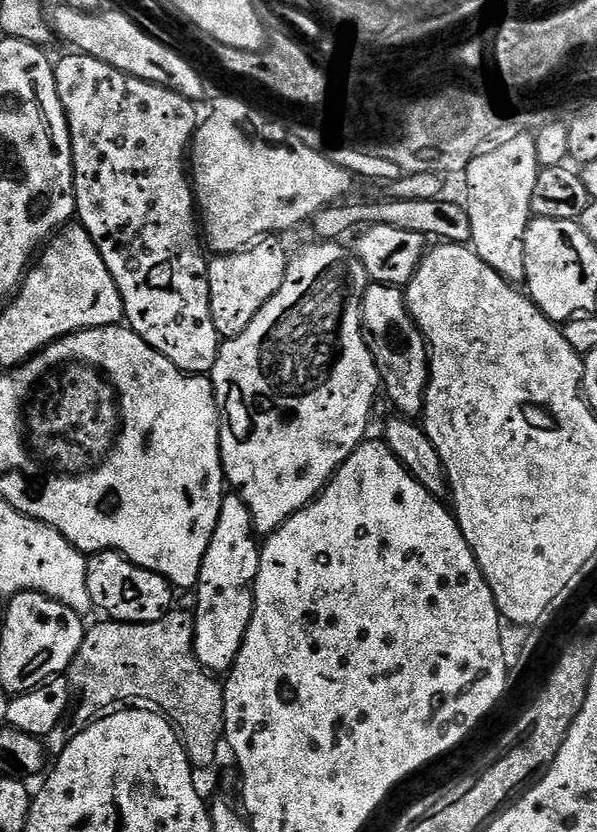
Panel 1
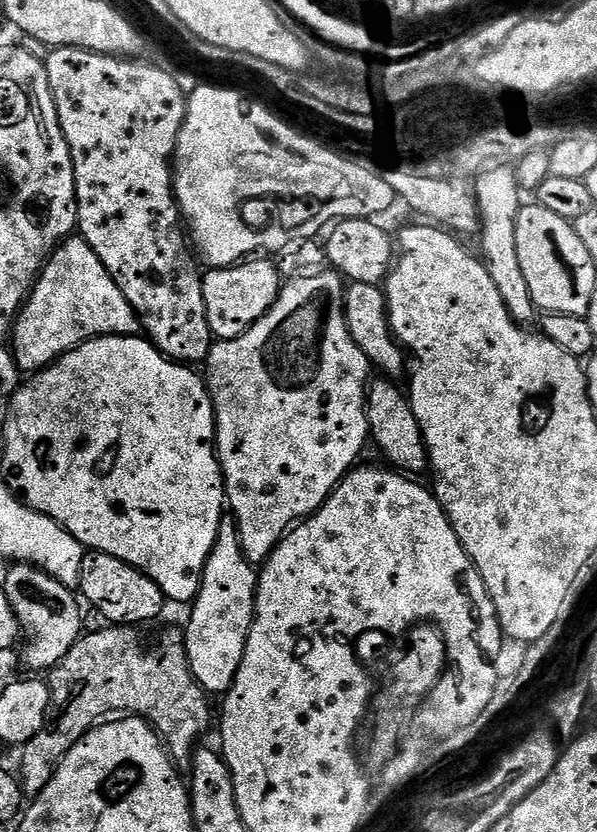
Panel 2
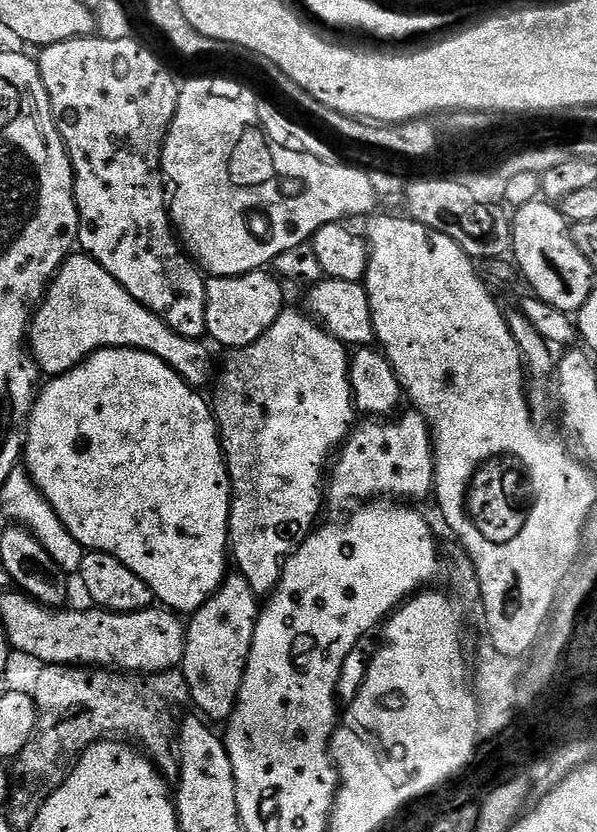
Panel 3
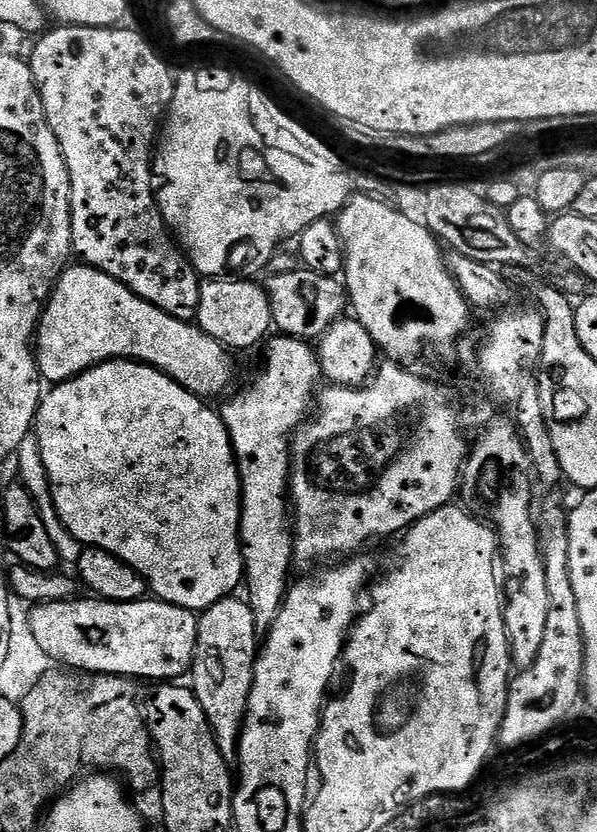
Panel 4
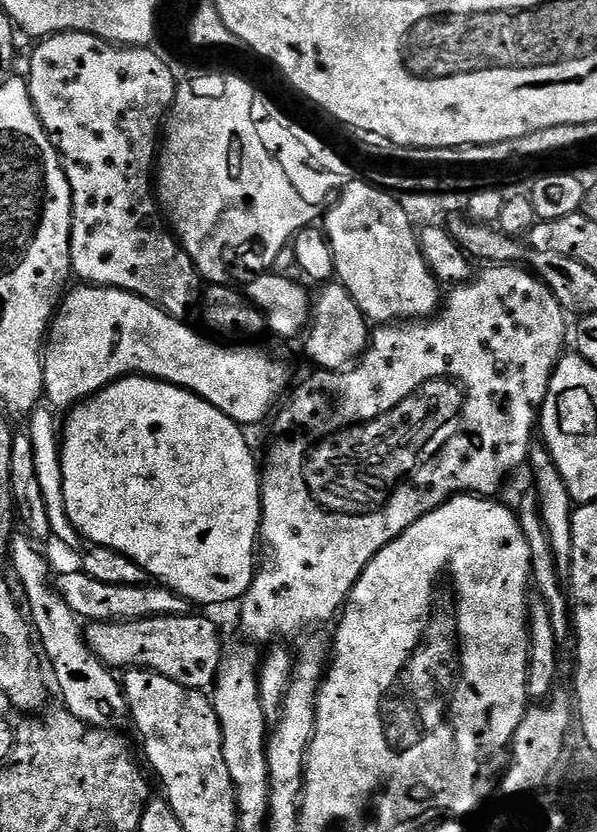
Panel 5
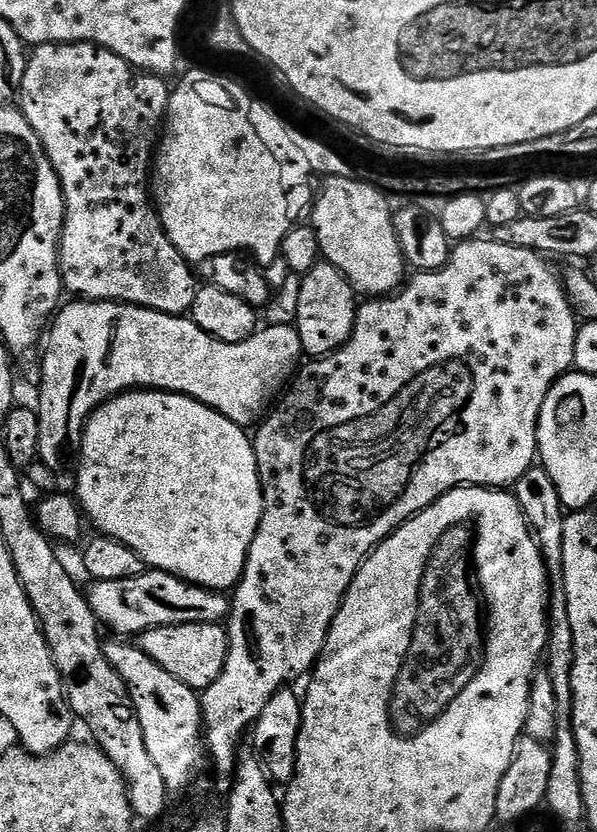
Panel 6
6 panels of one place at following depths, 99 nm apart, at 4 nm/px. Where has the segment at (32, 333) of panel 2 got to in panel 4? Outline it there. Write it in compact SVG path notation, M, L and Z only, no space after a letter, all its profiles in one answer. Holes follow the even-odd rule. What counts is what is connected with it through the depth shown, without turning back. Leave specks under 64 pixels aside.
M83 262L73 263L65 268L57 280L51 296L48 297L44 315L40 318L40 327L34 337L34 351L41 377L53 385L65 384L108 360L139 360L142 364L164 372L174 382L201 398L223 397L223 392L232 384L229 349L210 338L195 323L166 314L158 306L131 292L125 284L118 282L110 274L91 268Z

